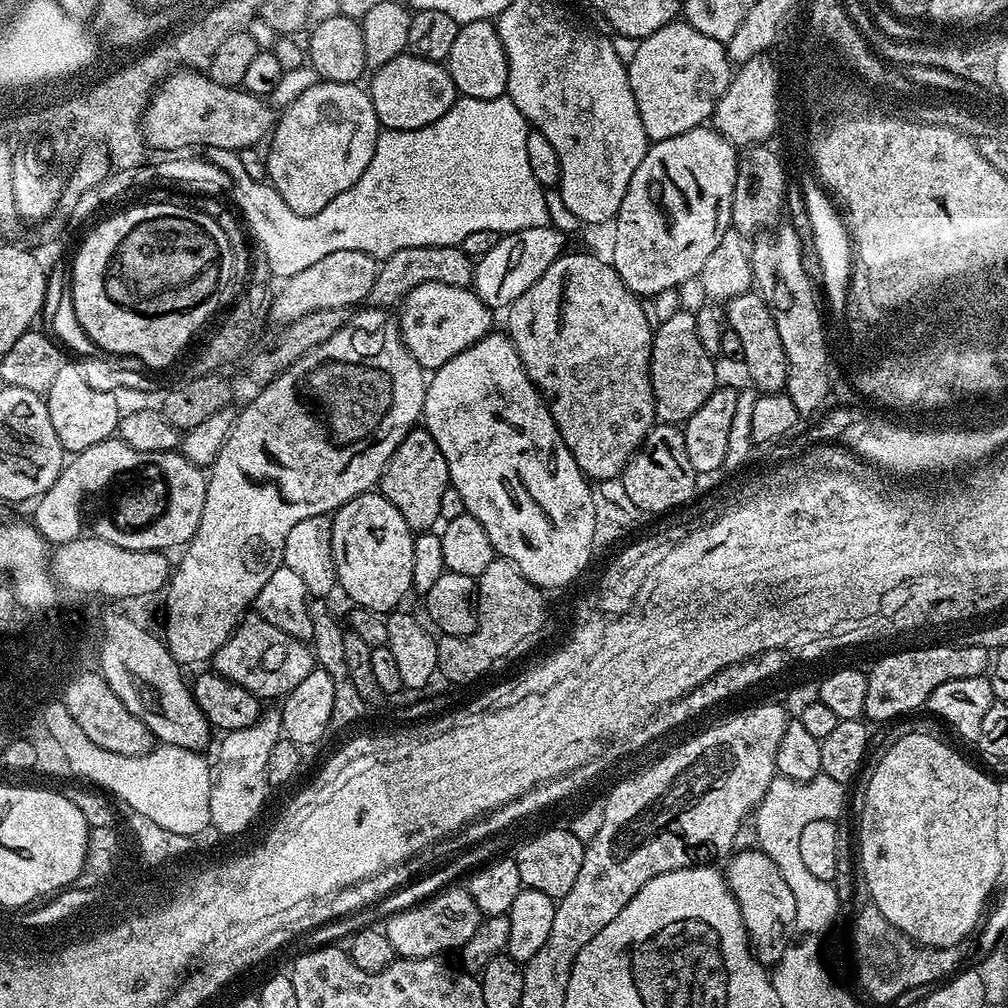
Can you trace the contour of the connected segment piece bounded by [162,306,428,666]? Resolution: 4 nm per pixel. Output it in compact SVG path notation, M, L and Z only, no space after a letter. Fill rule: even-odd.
M364 306L353 311L348 317L346 326L342 326L338 334L330 334L326 342L314 346L309 352L303 352L285 372L279 372L272 381L263 385L259 389L260 393L233 419L232 429L229 430L224 440L222 450L216 455L216 461L211 464L210 471L207 473L206 502L202 506L202 518L198 522L198 530L183 549L184 557L181 558L177 568L175 565L162 596L166 622L164 640L177 664L187 666L187 664L200 664L203 660L204 663L211 661L217 650L232 637L241 620L249 615L250 609L255 605L258 590L266 586L266 578L270 578L274 570L282 567L286 534L290 534L290 526L302 522L302 518L314 518L335 513L337 508L341 508L354 497L360 496L363 492L373 491L379 485L380 475L386 470L386 462L390 462L402 438L406 438L406 434L417 427L424 410L424 395L428 389L426 370L413 358L411 350L405 346L397 321L393 317L391 320L386 313L384 308L371 306Z

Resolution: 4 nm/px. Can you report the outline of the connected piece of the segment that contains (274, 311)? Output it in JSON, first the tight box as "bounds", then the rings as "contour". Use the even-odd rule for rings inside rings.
{"bounds":[270,250,377,322],"contour":[[[338,250],[334,254],[326,254],[326,258],[318,258],[314,266],[306,266],[306,270],[287,277],[281,283],[284,285],[280,293],[277,296],[275,293],[270,300],[271,319],[291,322],[318,310],[363,305],[370,294],[370,286],[374,286],[377,271],[377,257],[365,252]]]}

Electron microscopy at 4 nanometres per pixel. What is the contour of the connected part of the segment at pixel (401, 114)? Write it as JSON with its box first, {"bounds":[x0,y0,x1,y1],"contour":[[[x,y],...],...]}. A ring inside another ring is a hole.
{"bounds":[366,54,458,130],"contour":[[[405,54],[386,62],[371,73],[372,81],[366,84],[368,97],[374,102],[381,129],[418,130],[438,122],[446,110],[458,99],[454,82],[443,63]]]}

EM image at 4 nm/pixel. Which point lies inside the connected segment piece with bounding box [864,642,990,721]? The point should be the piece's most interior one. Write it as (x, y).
(898, 683)

